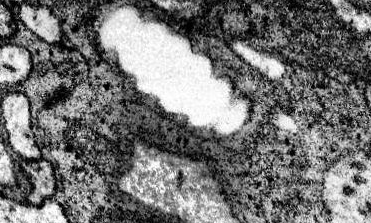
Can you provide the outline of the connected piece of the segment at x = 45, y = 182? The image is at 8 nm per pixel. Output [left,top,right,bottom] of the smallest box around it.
[22,159,56,205]

